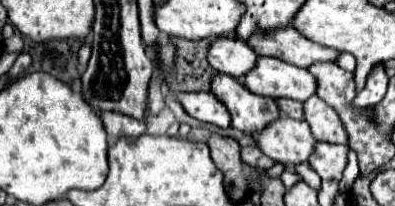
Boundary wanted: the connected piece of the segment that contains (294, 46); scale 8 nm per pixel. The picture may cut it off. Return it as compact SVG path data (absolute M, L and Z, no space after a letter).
M294 27L278 29L268 35L254 35L250 37L248 45L258 55L276 57L280 61L304 69L308 69L314 63L336 63L340 55L336 49L312 43L304 35L300 35L300 31L296 31Z

